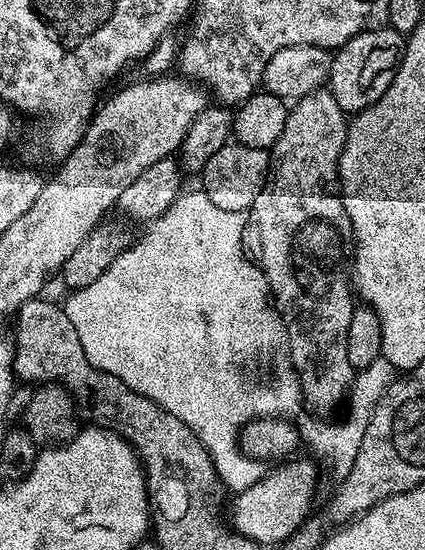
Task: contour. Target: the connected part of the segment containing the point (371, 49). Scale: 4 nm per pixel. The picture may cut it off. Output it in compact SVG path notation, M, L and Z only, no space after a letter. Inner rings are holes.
M382 27L380 29L368 29L355 35L348 43L333 53L333 63L329 72L327 88L329 92L335 95L339 107L346 115L364 113L386 96L387 87L391 87L391 83L397 79L397 67L402 64L405 43L406 38L399 31L390 27Z

